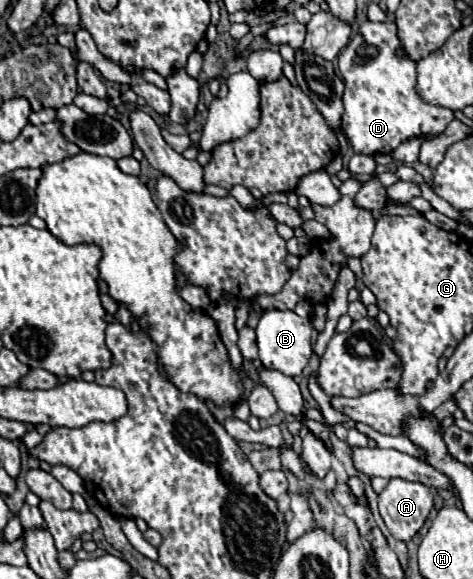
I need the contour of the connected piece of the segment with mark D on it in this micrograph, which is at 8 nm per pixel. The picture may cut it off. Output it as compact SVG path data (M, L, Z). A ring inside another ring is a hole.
M365 22L359 26L357 34L351 38L351 42L339 52L339 72L345 82L345 94L343 94L343 116L341 126L347 134L355 154L391 154L401 142L409 138L421 138L427 134L441 134L445 126L453 120L453 110L441 108L437 104L429 104L421 100L417 92L417 62L411 60L405 54L399 54L401 40L397 36L395 22Z

